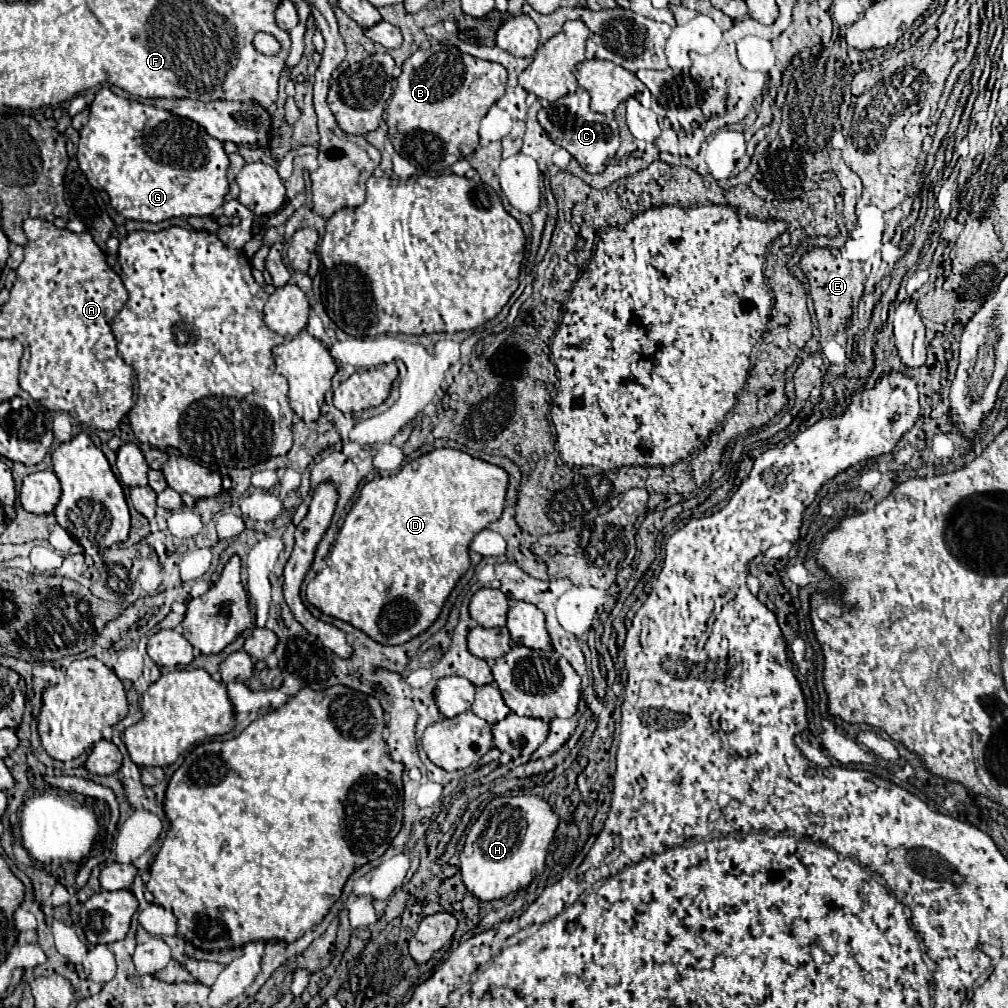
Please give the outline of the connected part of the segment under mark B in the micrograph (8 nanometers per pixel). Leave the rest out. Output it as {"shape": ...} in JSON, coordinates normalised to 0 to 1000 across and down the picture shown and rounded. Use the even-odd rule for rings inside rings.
{"shape":[[[435,45],[427,49],[415,49],[413,53],[409,53],[401,61],[399,72],[393,80],[395,84],[391,88],[383,116],[385,138],[391,144],[393,152],[409,160],[409,164],[425,170],[425,168],[440,168],[472,150],[476,142],[474,136],[476,120],[484,112],[484,108],[500,94],[502,68],[496,63],[472,59],[464,53],[458,53],[452,47]]]}

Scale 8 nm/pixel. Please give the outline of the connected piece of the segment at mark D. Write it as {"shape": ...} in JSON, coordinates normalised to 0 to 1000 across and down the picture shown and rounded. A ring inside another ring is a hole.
{"shape":[[[431,445],[399,461],[393,471],[365,477],[331,537],[323,563],[306,578],[304,596],[321,610],[343,616],[377,640],[399,640],[423,626],[438,606],[440,596],[464,566],[464,541],[472,529],[492,517],[500,503],[504,469],[488,459],[452,445]]]}

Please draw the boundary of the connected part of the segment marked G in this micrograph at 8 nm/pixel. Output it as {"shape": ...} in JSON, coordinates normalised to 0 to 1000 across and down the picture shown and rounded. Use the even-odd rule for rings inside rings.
{"shape":[[[101,86],[95,96],[93,96],[93,102],[89,106],[89,120],[81,126],[79,130],[79,142],[77,142],[77,164],[81,168],[81,172],[85,174],[87,182],[97,188],[97,189],[105,189],[109,193],[109,203],[125,217],[133,217],[133,219],[149,219],[149,221],[157,221],[157,219],[163,219],[163,217],[169,217],[169,215],[206,215],[206,213],[212,213],[220,203],[222,203],[222,193],[226,191],[226,180],[224,180],[224,168],[228,164],[226,160],[226,154],[222,152],[220,148],[220,142],[214,140],[212,136],[208,136],[206,132],[202,132],[202,126],[194,124],[192,120],[188,118],[181,118],[165,108],[159,108],[159,106],[153,106],[153,104],[143,104],[143,102],[137,102],[137,100],[127,100],[123,96],[117,96],[113,94],[107,86]]]}

